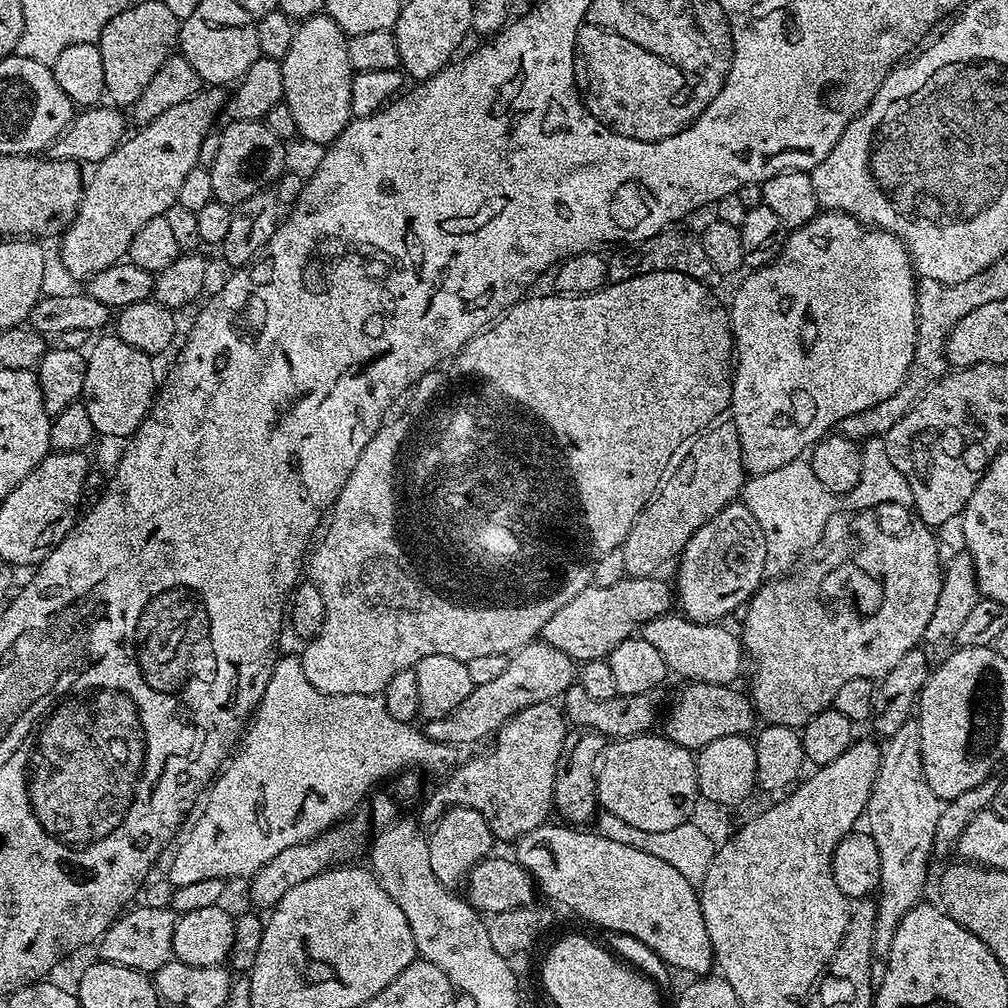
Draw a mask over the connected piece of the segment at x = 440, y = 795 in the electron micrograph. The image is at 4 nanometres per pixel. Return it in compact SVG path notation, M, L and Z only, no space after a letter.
M547 700L526 706L526 710L495 733L496 745L489 752L453 767L445 779L449 780L438 785L432 797L421 806L419 819L431 826L443 812L455 806L478 810L478 814L488 819L497 841L515 842L530 834L530 830L543 826L553 811L554 778L569 731L570 725L559 703Z

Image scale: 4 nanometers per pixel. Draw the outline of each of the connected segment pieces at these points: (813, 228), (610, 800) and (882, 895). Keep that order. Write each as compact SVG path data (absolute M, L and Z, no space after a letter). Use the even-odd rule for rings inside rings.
M821 211L806 226L793 228L787 233L784 249L775 260L762 268L749 271L749 276L738 284L735 296L730 303L730 319L732 322L732 338L734 341L734 375L732 378L732 402L730 420L735 424L740 435L742 446L742 462L744 471L755 478L762 474L770 474L770 470L778 470L778 466L786 466L792 460L801 459L813 444L823 440L850 414L858 414L862 410L870 410L878 406L890 394L894 394L904 384L908 376L908 367L912 365L914 346L916 345L916 285L917 273L903 240L894 234L873 228L861 220L855 220L845 212Z
M663 734L612 740L602 753L596 774L599 807L618 814L638 830L674 830L674 826L689 823L699 796L696 756Z
M909 718L893 736L883 741L880 754L880 769L876 775L874 786L870 790L870 802L866 813L866 831L874 838L878 846L878 858L882 862L880 887L878 889L876 920L874 926L874 954L870 958L870 982L879 987L885 980L886 968L889 966L890 947L902 918L921 901L926 878L928 876L928 859L933 859L933 844L938 818L942 809L942 801L934 790L930 790L930 782L926 782L926 774L922 766L922 734L920 725Z

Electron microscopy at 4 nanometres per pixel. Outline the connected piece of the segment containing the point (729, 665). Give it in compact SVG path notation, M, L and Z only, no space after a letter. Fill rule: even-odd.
M665 614L655 616L653 620L643 625L642 636L662 654L669 673L677 672L688 682L698 684L727 684L735 685L740 671L746 668L746 653L741 637L736 636L720 622L700 624L689 620L683 614Z

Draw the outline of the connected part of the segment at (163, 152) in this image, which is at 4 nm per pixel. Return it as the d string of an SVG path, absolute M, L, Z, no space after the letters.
M205 87L194 98L186 98L186 102L178 102L178 106L166 110L162 118L154 118L154 122L143 125L133 136L131 133L119 148L95 165L93 172L96 173L87 181L80 209L63 233L64 241L60 244L60 260L70 275L87 278L127 257L134 234L150 218L163 216L176 203L186 174L200 164L202 138L213 131L215 124L212 123L222 116L225 108L225 89Z

